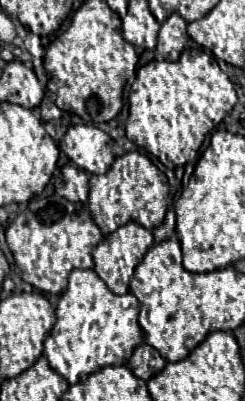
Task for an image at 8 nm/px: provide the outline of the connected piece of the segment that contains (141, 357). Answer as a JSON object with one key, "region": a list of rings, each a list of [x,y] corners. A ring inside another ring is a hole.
{"region":[[[141,343],[135,349],[135,353],[131,355],[131,359],[127,361],[127,367],[135,373],[135,377],[139,377],[143,381],[149,381],[157,373],[161,373],[165,365],[167,365],[167,361],[155,349],[151,349],[151,345],[147,345],[147,343]]]}

